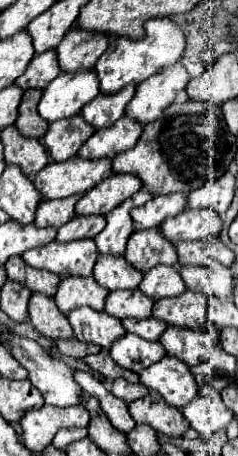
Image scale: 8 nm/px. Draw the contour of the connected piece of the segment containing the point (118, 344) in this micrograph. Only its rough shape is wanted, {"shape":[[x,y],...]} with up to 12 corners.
{"shape":[[126,333],[110,347],[110,357],[140,373],[166,355],[160,341]]}

